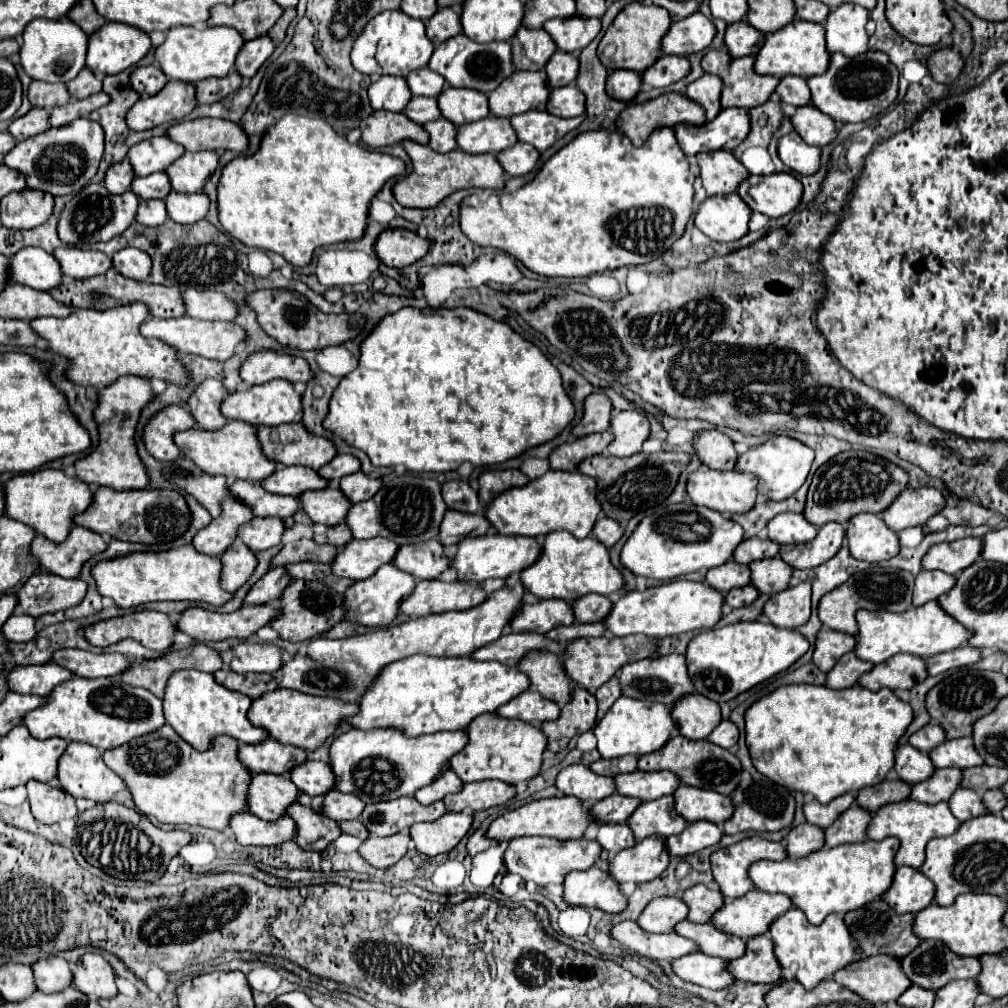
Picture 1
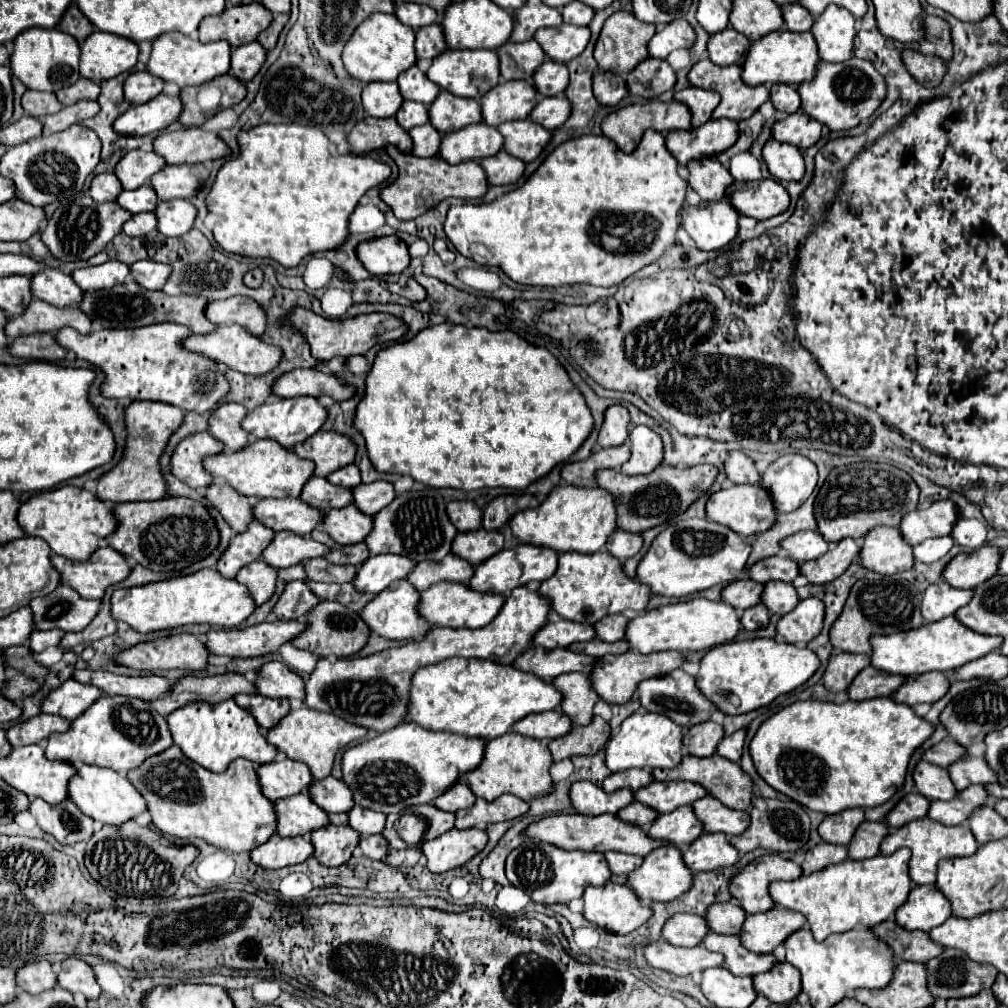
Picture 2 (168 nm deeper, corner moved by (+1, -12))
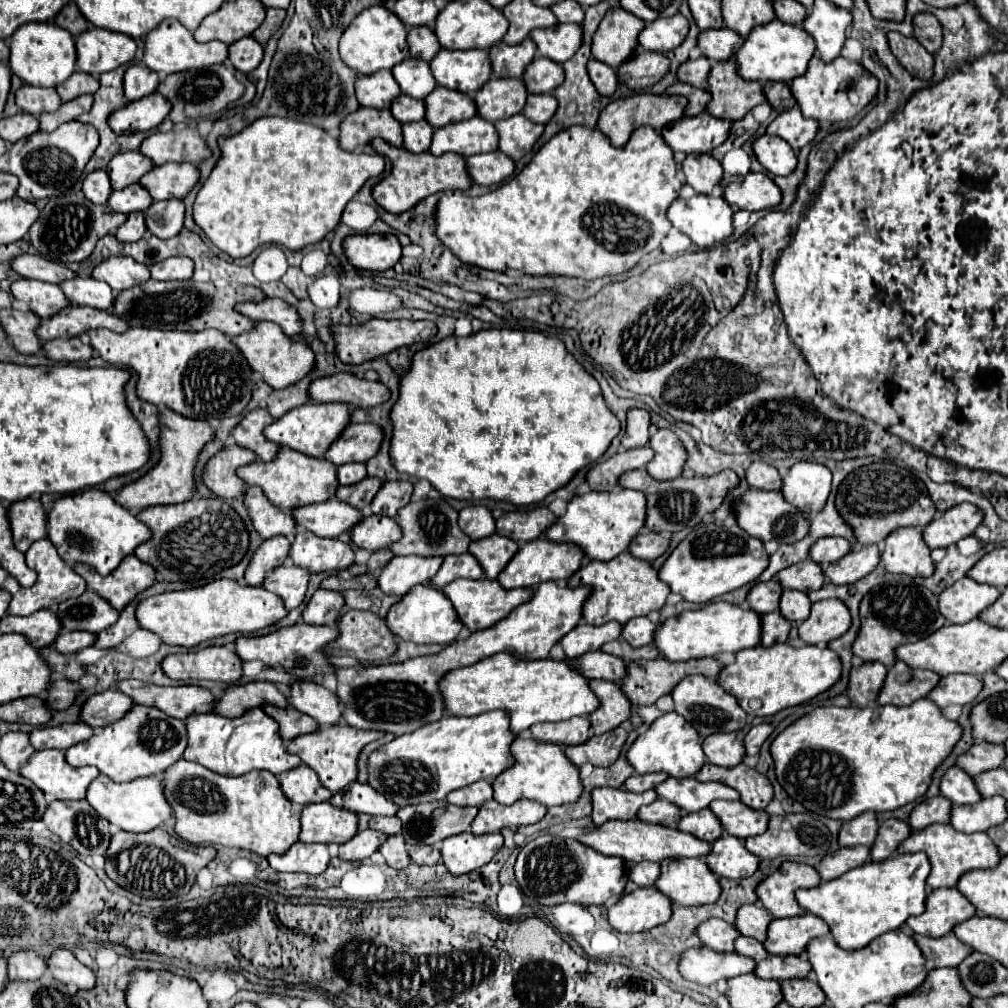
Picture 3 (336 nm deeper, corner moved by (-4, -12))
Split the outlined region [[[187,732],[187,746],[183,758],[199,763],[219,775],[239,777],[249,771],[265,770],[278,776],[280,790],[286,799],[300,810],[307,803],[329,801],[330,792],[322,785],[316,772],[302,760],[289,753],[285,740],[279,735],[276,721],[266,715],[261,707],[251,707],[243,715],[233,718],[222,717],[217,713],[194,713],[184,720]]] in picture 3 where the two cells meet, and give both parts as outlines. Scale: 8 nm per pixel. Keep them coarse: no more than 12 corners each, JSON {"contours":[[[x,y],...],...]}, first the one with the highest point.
{"contours":[[[261,707],[194,713],[183,758],[219,775],[302,764]],[[304,763],[280,774],[281,792],[299,810],[332,792]]]}

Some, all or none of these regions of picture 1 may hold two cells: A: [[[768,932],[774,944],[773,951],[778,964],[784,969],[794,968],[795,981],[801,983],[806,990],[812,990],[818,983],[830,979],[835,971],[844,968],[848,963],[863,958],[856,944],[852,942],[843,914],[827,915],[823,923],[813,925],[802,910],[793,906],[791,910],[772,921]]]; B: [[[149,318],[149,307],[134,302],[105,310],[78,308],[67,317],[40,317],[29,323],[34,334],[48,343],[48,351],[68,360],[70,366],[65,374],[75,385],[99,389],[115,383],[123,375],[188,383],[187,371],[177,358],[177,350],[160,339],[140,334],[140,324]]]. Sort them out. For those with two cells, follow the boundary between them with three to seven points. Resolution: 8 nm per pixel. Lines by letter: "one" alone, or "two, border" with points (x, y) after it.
A: one
B: one

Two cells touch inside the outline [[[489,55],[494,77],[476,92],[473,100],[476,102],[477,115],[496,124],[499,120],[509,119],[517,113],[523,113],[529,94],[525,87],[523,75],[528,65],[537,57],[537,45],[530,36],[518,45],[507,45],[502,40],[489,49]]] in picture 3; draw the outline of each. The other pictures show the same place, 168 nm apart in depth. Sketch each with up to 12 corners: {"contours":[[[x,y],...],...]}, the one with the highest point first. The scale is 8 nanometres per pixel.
{"contours":[[[530,36],[489,49],[495,78],[523,78],[537,57]],[[493,77],[476,92],[477,115],[496,124],[523,113],[523,78]]]}

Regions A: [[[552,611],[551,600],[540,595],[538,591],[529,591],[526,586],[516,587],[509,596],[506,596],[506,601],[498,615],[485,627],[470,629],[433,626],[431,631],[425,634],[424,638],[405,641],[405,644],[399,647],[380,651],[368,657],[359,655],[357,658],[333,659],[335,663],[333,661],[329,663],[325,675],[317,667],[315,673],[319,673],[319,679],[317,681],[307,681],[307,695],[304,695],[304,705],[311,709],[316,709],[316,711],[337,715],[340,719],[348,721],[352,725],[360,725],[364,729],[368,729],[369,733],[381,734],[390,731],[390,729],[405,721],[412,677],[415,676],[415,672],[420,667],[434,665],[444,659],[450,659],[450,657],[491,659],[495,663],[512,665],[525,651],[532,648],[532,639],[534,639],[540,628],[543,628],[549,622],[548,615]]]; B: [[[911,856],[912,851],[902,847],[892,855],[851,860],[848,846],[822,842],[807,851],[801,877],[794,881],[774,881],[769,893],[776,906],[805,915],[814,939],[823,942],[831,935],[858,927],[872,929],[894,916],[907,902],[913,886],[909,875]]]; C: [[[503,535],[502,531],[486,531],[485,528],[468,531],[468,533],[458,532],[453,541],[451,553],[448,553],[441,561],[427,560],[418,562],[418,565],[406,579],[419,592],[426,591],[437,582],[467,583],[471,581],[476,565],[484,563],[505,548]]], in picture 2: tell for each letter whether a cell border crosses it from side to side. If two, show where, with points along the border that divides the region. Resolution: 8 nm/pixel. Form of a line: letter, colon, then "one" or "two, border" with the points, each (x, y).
A: one
B: two, border (849, 859), (826, 866), (803, 875)
C: two, border (452, 551), (463, 558), (474, 566)

